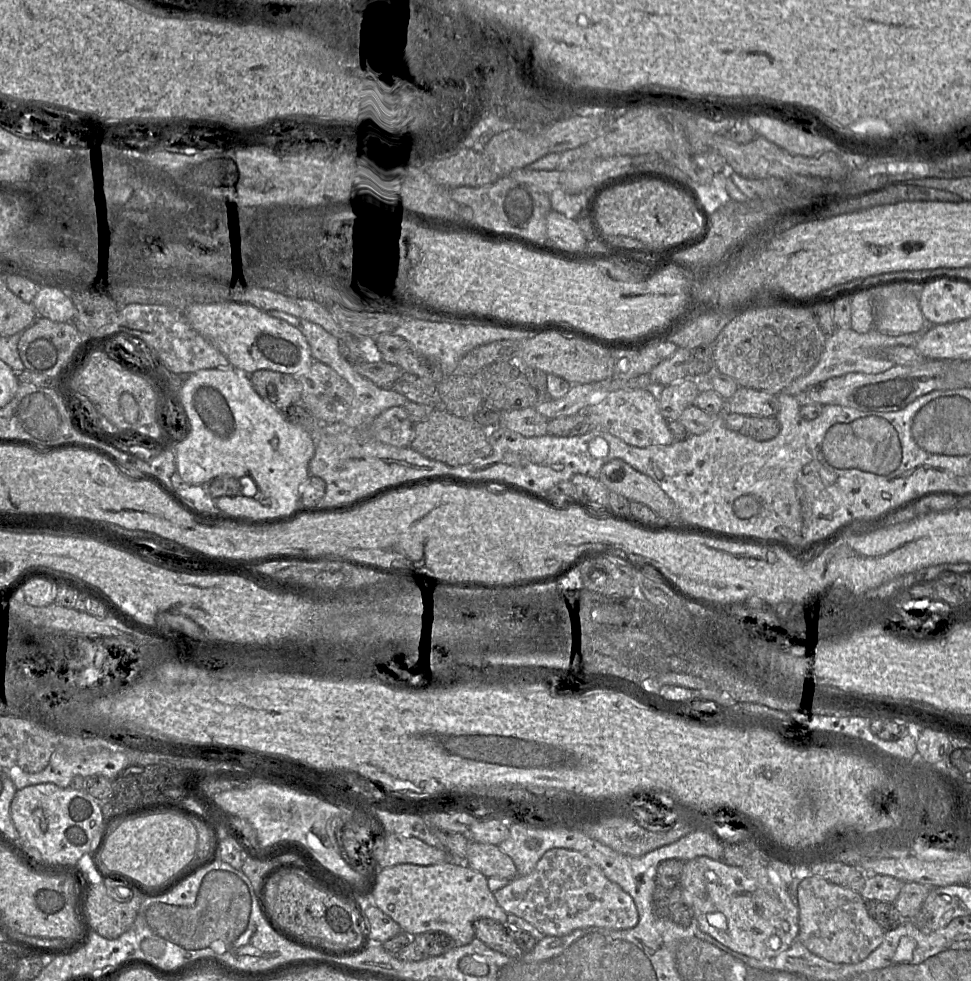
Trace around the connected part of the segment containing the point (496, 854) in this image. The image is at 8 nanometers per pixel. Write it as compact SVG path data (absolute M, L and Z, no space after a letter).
M479 842L468 844L466 865L486 877L513 879L517 869L513 860L498 846Z

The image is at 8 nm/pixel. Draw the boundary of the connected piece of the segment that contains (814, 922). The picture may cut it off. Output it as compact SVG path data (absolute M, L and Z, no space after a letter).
M793 872L789 895L799 910L798 940L815 955L834 963L857 963L882 943L885 931L870 916L858 892L814 875L794 878Z

